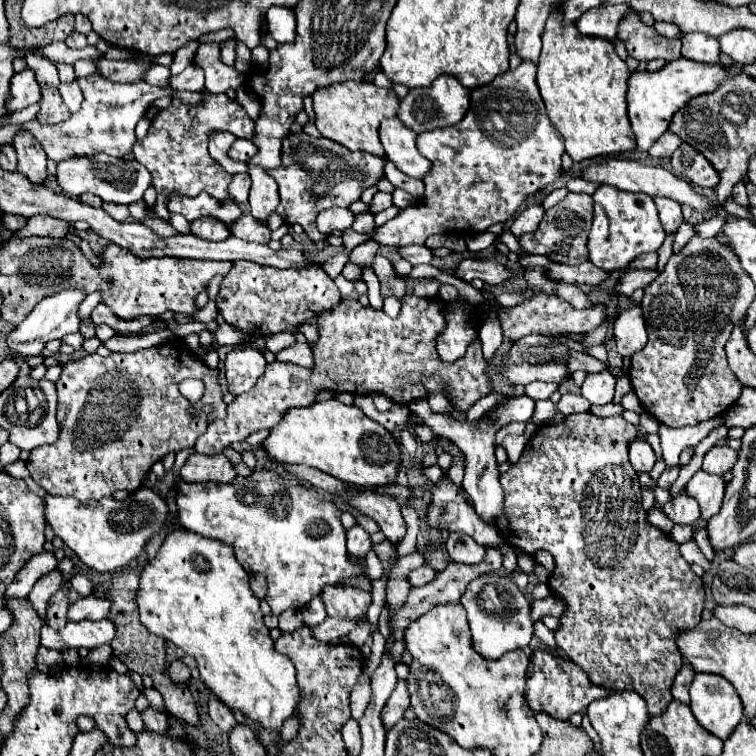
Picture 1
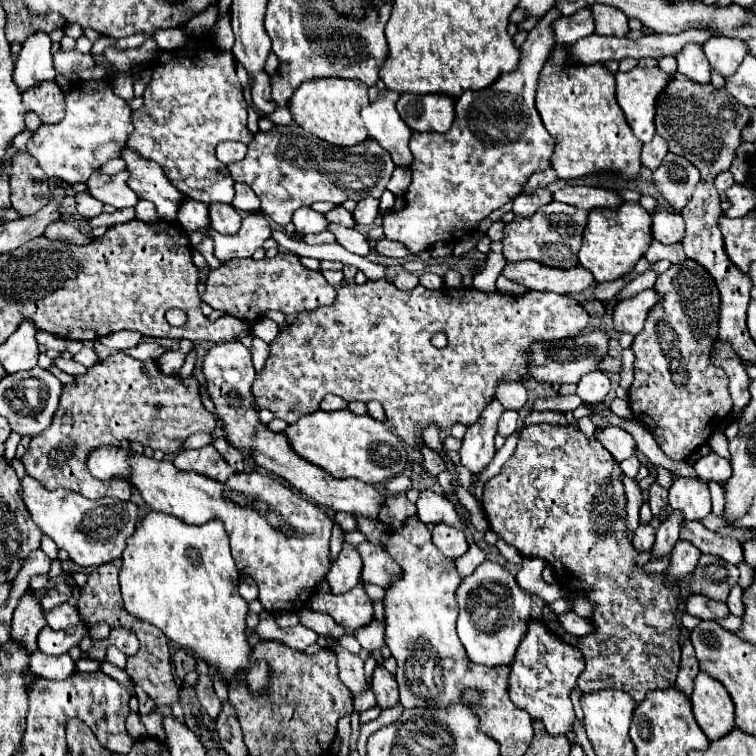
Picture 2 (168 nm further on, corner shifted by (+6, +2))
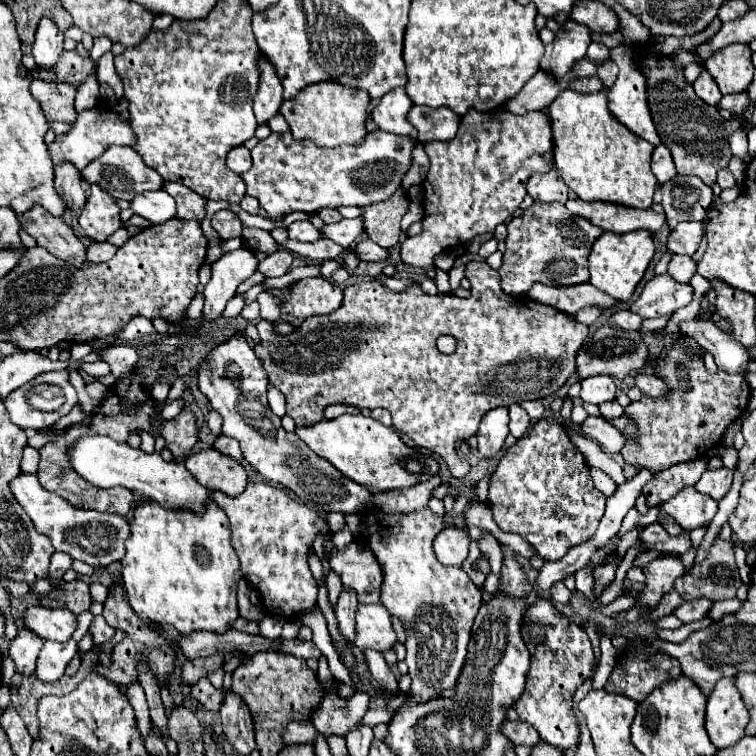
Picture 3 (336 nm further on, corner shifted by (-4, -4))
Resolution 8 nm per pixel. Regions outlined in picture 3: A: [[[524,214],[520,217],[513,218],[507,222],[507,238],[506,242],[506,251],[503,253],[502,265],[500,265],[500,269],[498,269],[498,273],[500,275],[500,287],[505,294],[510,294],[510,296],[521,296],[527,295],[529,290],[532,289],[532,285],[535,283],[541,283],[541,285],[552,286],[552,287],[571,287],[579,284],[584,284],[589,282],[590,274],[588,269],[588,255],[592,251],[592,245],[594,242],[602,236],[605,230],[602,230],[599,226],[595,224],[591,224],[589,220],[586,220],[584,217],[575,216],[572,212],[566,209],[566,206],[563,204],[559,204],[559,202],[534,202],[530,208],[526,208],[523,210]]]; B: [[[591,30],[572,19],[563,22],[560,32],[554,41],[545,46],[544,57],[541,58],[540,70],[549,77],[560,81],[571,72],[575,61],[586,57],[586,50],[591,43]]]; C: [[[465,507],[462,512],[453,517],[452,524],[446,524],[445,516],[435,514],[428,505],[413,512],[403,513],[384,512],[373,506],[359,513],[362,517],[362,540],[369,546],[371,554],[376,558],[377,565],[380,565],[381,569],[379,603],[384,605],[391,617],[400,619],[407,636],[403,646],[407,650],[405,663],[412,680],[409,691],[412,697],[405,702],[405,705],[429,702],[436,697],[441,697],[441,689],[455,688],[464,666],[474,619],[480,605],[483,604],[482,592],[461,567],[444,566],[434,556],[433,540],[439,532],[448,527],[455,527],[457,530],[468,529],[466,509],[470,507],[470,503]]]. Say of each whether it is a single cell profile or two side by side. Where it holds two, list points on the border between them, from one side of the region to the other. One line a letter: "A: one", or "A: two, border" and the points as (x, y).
A: one
B: one
C: one

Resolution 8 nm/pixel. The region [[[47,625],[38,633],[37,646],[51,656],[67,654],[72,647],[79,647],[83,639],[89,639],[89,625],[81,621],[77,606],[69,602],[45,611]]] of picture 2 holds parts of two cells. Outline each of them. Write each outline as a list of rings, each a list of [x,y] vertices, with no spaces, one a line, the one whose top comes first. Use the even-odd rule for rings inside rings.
[[[69,602],[59,604],[53,610],[45,611],[45,617],[47,625],[53,630],[64,630],[82,623],[77,606]]]
[[[77,624],[64,630],[53,630],[46,625],[38,633],[37,646],[41,652],[51,656],[67,654],[72,647],[79,647],[83,639],[89,639],[89,625]]]

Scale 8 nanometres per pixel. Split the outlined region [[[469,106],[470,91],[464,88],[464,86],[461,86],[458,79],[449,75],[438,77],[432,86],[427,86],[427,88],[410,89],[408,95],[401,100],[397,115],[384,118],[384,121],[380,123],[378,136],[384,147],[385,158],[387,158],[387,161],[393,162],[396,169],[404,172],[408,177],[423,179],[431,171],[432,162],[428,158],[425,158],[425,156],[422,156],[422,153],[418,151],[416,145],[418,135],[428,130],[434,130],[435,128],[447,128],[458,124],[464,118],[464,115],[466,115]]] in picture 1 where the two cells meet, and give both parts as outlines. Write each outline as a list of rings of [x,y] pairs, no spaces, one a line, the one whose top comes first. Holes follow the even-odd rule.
[[[443,75],[438,77],[432,86],[410,89],[408,95],[401,100],[397,115],[400,121],[404,122],[404,125],[420,135],[428,130],[447,128],[458,124],[466,115],[469,106],[470,91],[461,86],[458,79]]]
[[[398,115],[384,118],[378,130],[385,158],[408,177],[423,179],[432,168],[432,162],[422,156],[416,145],[418,134],[400,121]]]

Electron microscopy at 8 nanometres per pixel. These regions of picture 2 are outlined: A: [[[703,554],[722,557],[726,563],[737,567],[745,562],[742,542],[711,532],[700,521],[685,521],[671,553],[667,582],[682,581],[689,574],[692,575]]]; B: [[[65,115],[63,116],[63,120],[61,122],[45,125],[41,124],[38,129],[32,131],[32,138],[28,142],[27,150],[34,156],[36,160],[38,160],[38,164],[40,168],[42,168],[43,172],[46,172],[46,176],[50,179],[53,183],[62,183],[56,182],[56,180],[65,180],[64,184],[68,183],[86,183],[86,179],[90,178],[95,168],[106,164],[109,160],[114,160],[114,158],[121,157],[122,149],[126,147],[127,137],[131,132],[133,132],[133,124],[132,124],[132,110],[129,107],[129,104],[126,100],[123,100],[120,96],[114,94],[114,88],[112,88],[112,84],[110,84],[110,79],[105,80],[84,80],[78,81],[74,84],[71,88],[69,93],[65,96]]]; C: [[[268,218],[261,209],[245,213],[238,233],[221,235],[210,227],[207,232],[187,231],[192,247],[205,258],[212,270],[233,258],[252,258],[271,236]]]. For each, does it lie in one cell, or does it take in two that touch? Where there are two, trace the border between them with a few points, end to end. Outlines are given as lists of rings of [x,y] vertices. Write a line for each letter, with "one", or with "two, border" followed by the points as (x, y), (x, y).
A: two, border (679, 539), (686, 539), (693, 543), (703, 553)
B: one
C: two, border (192, 244), (199, 242), (205, 237), (209, 237), (213, 241), (213, 254), (221, 263)

